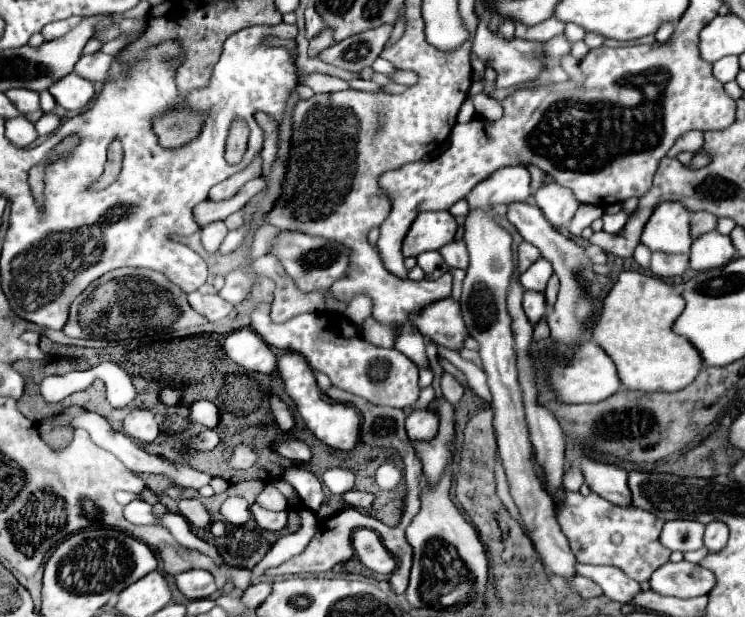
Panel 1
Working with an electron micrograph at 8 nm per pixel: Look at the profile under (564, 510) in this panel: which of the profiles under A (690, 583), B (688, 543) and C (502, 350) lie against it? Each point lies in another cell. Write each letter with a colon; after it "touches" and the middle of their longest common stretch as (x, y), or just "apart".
A: touches (657, 569)
B: touches (660, 540)
C: touches (563, 533)

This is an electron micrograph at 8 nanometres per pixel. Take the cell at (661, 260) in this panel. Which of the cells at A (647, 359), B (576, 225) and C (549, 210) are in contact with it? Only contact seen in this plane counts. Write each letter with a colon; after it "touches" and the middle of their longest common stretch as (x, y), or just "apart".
A: touches (657, 276)
B: apart
C: apart

